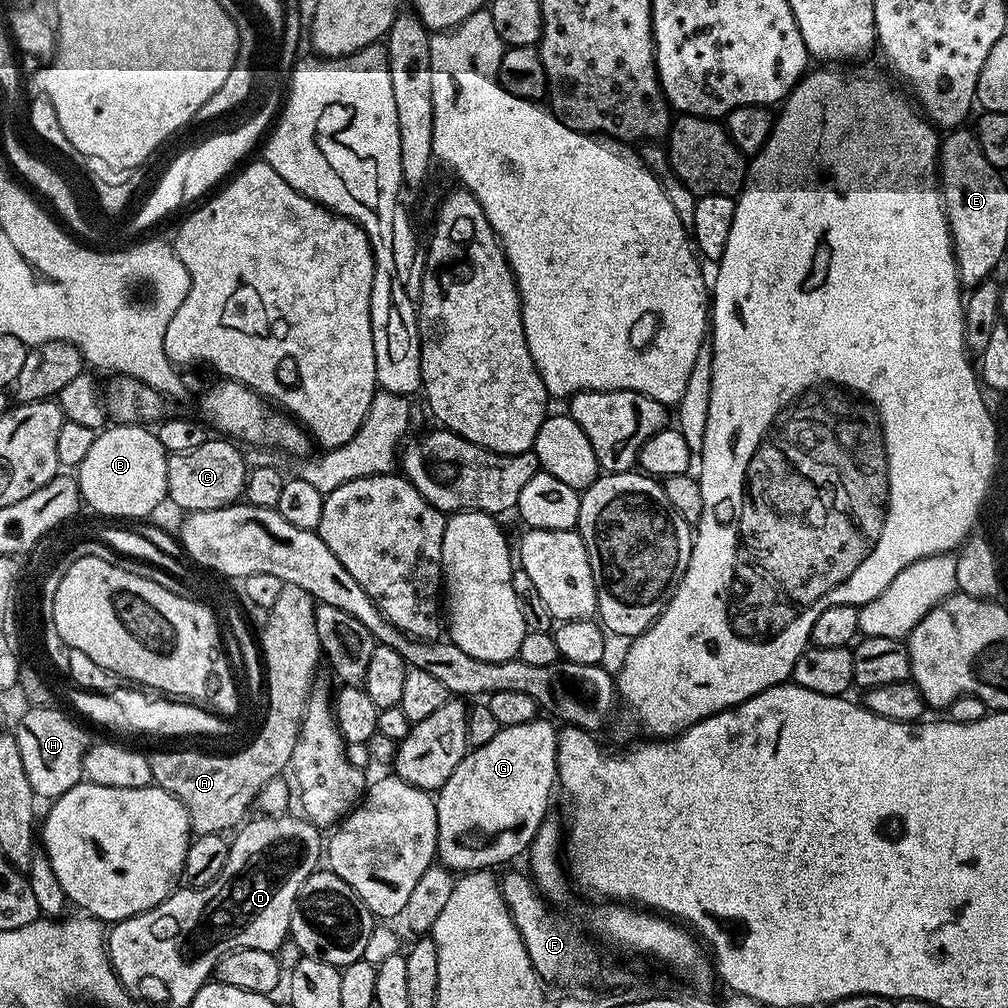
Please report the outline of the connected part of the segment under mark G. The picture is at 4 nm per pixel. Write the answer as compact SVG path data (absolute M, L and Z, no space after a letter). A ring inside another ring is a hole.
M537 718L522 722L522 726L501 728L486 746L465 754L434 796L439 863L453 873L463 874L495 869L495 864L504 864L520 852L529 851L532 839L549 815L552 787L558 784L557 731L551 719Z

